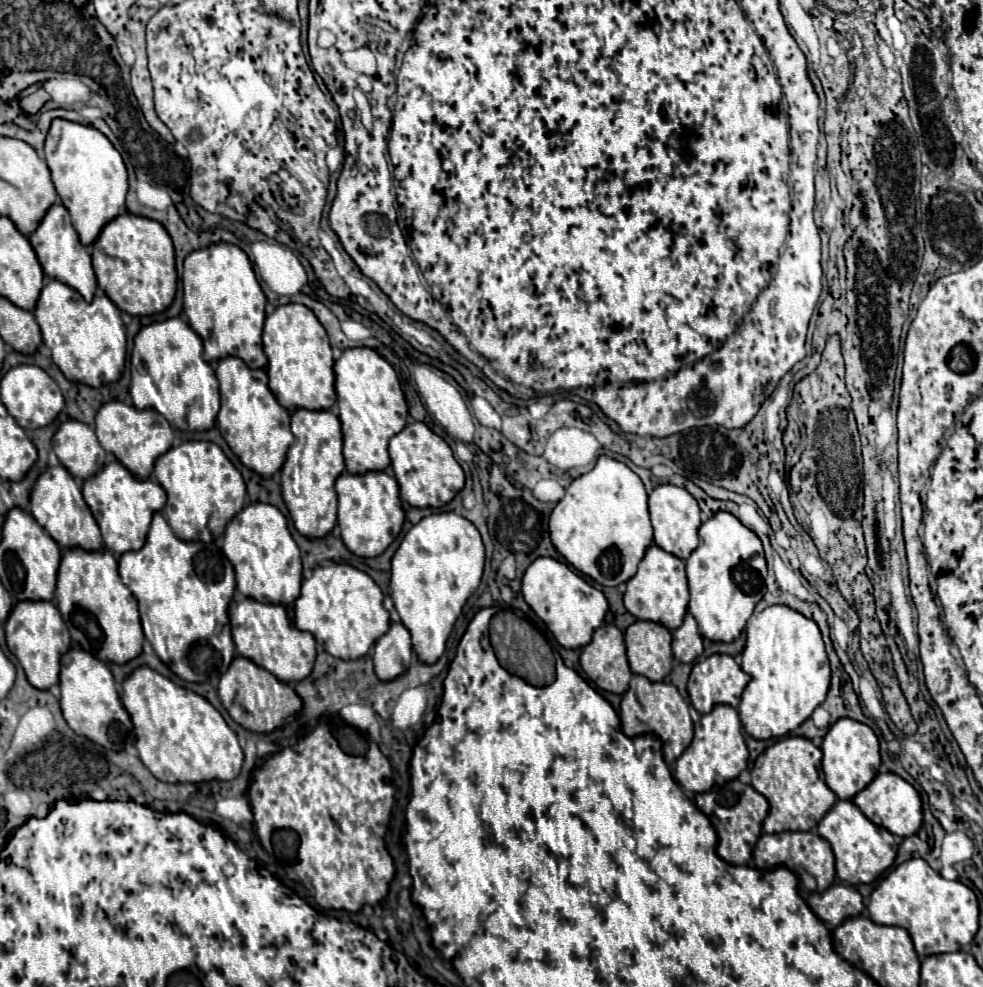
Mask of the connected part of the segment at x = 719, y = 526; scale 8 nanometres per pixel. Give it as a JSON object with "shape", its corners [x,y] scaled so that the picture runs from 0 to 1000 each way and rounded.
{"shape":[[[728,520],[710,536],[712,552],[698,566],[702,595],[700,619],[710,629],[710,639],[722,649],[747,649],[757,637],[769,611],[777,603],[779,566],[771,542],[745,520]]]}

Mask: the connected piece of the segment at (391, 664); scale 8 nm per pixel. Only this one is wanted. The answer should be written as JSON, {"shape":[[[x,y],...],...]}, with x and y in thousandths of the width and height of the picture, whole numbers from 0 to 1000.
{"shape":[[[399,631],[397,637],[380,653],[380,678],[389,690],[403,686],[415,678],[419,670],[417,639],[409,631]]]}

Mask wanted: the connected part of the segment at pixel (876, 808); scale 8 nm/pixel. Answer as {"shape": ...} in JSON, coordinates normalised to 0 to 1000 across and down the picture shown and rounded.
{"shape":[[[897,783],[891,785],[887,789],[885,795],[881,795],[869,810],[867,810],[875,822],[893,838],[899,838],[901,842],[916,846],[916,848],[926,848],[930,846],[936,836],[938,836],[938,814],[936,814],[936,805],[934,801],[920,791],[918,787],[909,785],[909,783]]]}

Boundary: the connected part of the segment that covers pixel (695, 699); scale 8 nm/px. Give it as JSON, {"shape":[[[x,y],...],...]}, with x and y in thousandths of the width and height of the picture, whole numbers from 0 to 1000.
{"shape":[[[722,664],[712,672],[706,672],[702,688],[700,688],[700,704],[702,704],[702,712],[710,722],[722,722],[726,714],[743,714],[743,716],[751,716],[753,712],[753,704],[757,700],[757,696],[761,694],[763,686],[753,678],[753,674],[747,670],[747,666],[743,664]]]}

